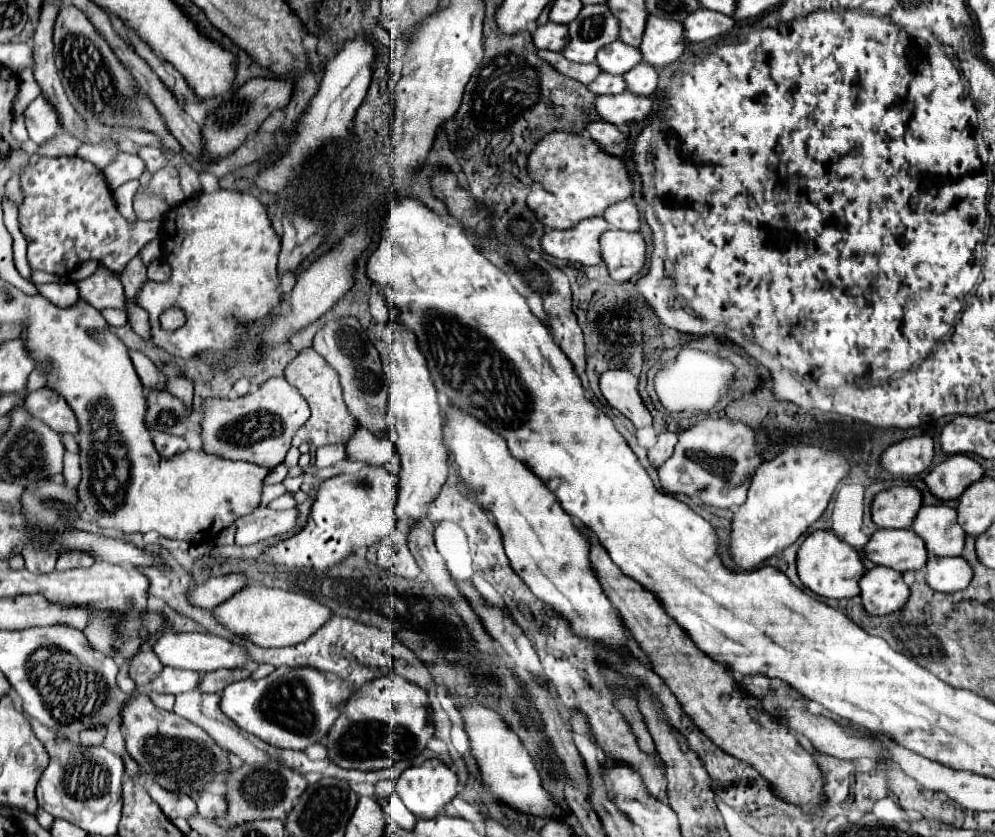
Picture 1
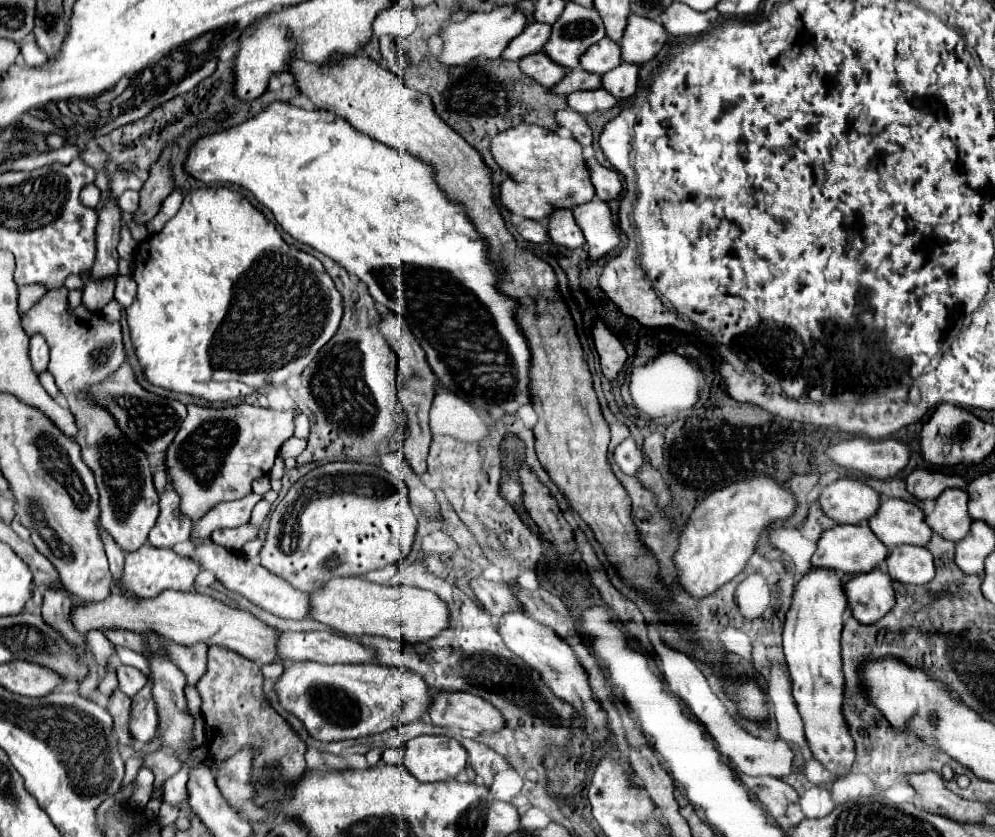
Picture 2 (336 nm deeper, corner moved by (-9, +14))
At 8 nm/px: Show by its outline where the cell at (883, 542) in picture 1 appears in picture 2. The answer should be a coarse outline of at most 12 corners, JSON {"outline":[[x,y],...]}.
{"outline":[[867,524],[821,534],[811,568],[857,576],[887,558]]}

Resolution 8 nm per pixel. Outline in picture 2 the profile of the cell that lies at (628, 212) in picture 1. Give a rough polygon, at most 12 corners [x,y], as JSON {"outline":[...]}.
{"outline":[[595,156],[585,158],[591,182],[601,200],[621,192],[619,174],[601,166]]}

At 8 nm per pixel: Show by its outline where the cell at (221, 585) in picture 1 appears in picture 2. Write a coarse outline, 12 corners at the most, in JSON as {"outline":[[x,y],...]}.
{"outline":[[371,464],[301,476],[261,566],[303,592],[401,562],[417,516]]}

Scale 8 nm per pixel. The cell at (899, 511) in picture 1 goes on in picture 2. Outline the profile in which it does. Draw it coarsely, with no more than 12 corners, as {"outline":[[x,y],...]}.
{"outline":[[839,478],[819,504],[837,524],[865,524],[881,496],[861,480]]}

